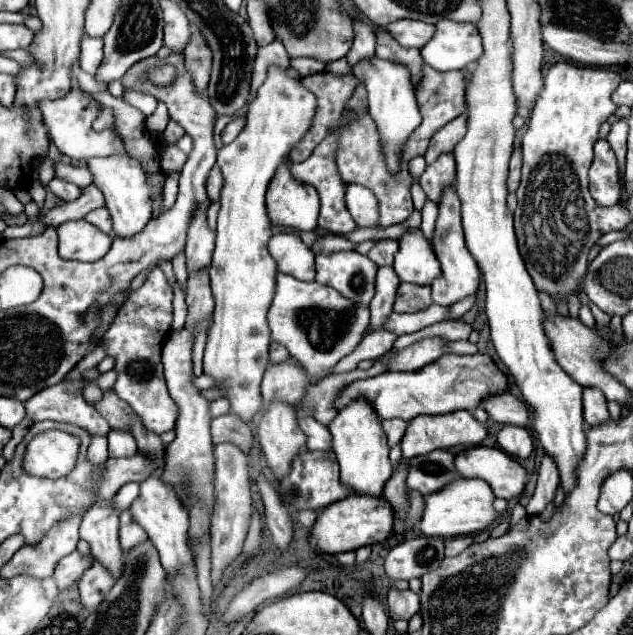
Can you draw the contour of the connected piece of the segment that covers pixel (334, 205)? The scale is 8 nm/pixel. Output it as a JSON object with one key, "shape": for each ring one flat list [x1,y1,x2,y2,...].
{"shape":[[334,133,330,137,326,137,316,149,314,153,304,161,304,163,294,163,292,165,292,173,296,179,304,181,304,183,312,183,316,187,316,191,320,193,320,217,318,217,318,227,324,227,332,233,350,233,352,229,356,229,354,219,350,217,346,203,344,203,344,191,346,191,346,183,340,181,336,163,334,163,334,151,336,151,336,141,334,141]]}

